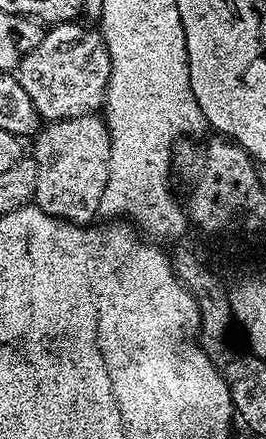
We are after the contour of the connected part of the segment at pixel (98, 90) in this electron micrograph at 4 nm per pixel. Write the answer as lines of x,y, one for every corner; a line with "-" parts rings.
75,21
50,26
41,43
26,53
17,66
17,76
21,87
25,87
25,95
29,95
40,118
47,123
85,113
98,114
105,105
110,74
111,60
102,32
82,29

